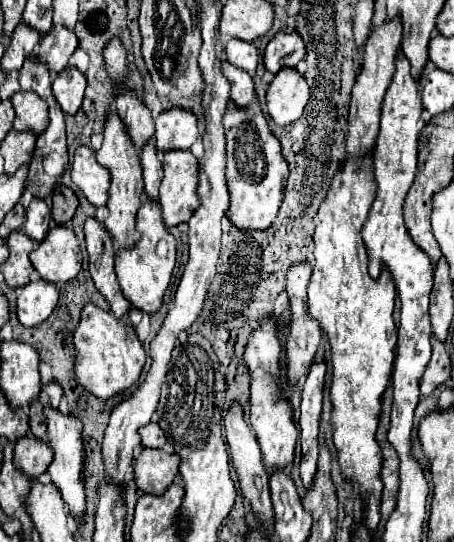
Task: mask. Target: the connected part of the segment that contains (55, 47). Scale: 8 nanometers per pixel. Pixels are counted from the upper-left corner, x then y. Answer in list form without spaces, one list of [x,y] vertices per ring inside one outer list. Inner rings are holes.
[[[54,25],[40,41],[36,63],[44,63],[52,73],[62,73],[68,59],[78,49],[78,37],[62,25]]]

